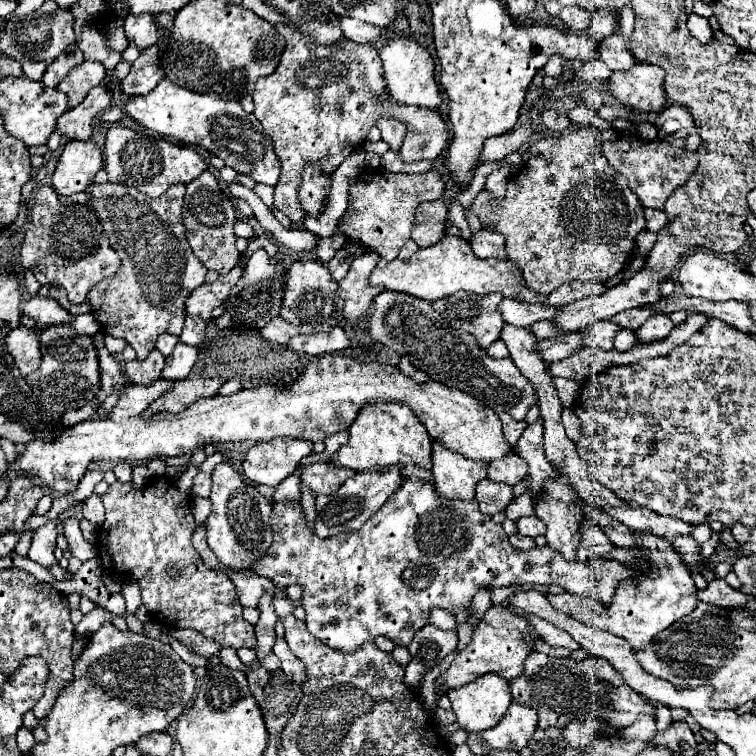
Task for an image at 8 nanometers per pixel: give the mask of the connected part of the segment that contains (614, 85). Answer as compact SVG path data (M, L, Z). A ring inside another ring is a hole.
M638 64L630 72L614 72L608 78L608 90L632 114L660 112L666 104L662 78L662 68Z

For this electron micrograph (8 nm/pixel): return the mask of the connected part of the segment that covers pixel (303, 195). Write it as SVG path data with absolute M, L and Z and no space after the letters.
M306 164L306 168L300 174L300 186L298 186L298 200L300 208L308 216L322 216L326 210L326 202L332 190L332 174L326 174L320 170L318 164Z

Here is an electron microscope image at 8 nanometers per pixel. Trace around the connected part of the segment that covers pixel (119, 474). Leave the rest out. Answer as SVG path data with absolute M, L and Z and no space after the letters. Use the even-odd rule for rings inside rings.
M116 462L114 466L114 474L118 482L130 482L132 480L132 464L130 462Z

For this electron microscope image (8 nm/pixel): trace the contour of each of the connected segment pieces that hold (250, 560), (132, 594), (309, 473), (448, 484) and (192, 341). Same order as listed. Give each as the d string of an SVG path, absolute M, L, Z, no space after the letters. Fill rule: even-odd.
M218 464L212 472L212 512L206 518L208 546L224 568L244 572L252 570L272 544L272 502L264 498L232 464Z
M124 584L122 589L121 594L125 600L126 610L135 614L142 604L140 587L137 584Z
M308 464L308 466L298 466L296 470L300 474L300 484L308 486L308 490L312 492L312 496L320 496L320 494L334 494L340 484L344 484L344 480L348 476L352 476L352 470L346 468L332 468L332 464Z
M442 444L432 446L432 476L434 488L446 500L474 500L476 484L486 478L488 464L464 458L458 452L446 450Z
M188 316L178 340L182 344L188 344L188 346L198 346L204 340L204 330L206 330L206 324L202 320L196 320L196 318Z

